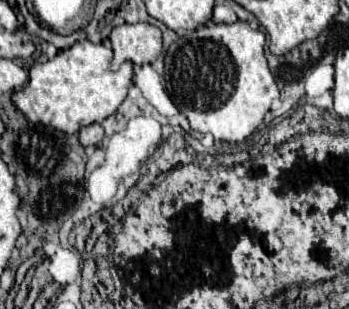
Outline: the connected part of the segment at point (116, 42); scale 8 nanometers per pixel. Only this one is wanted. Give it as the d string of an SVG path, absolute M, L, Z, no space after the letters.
M125 23L111 31L109 41L113 45L111 69L117 69L123 61L145 65L161 55L161 31L149 23Z

